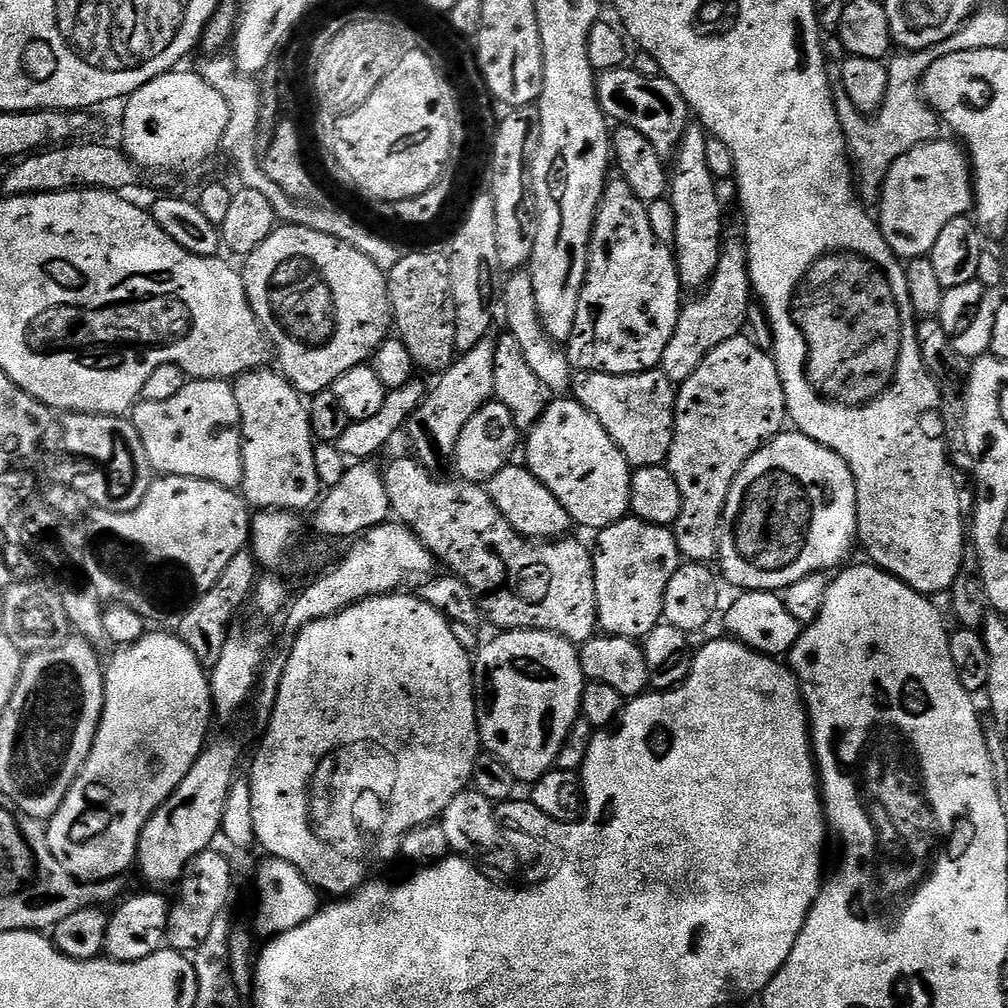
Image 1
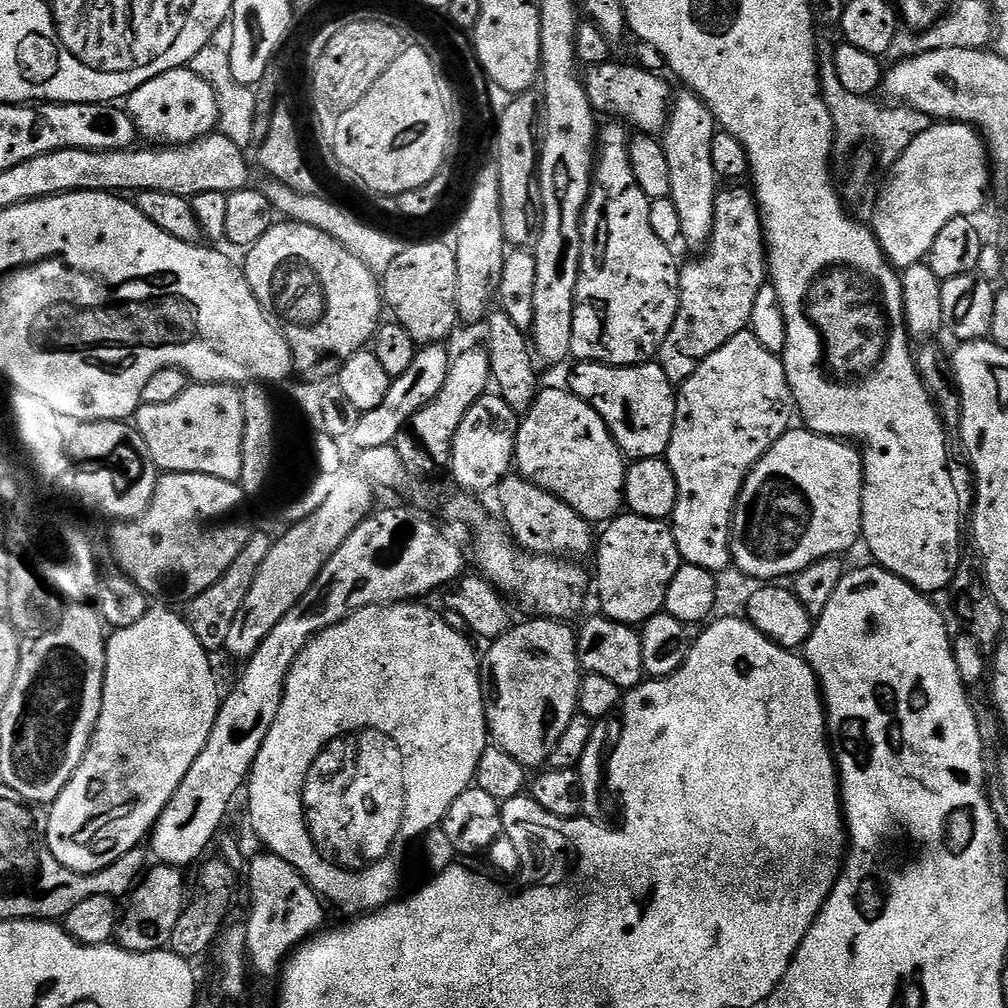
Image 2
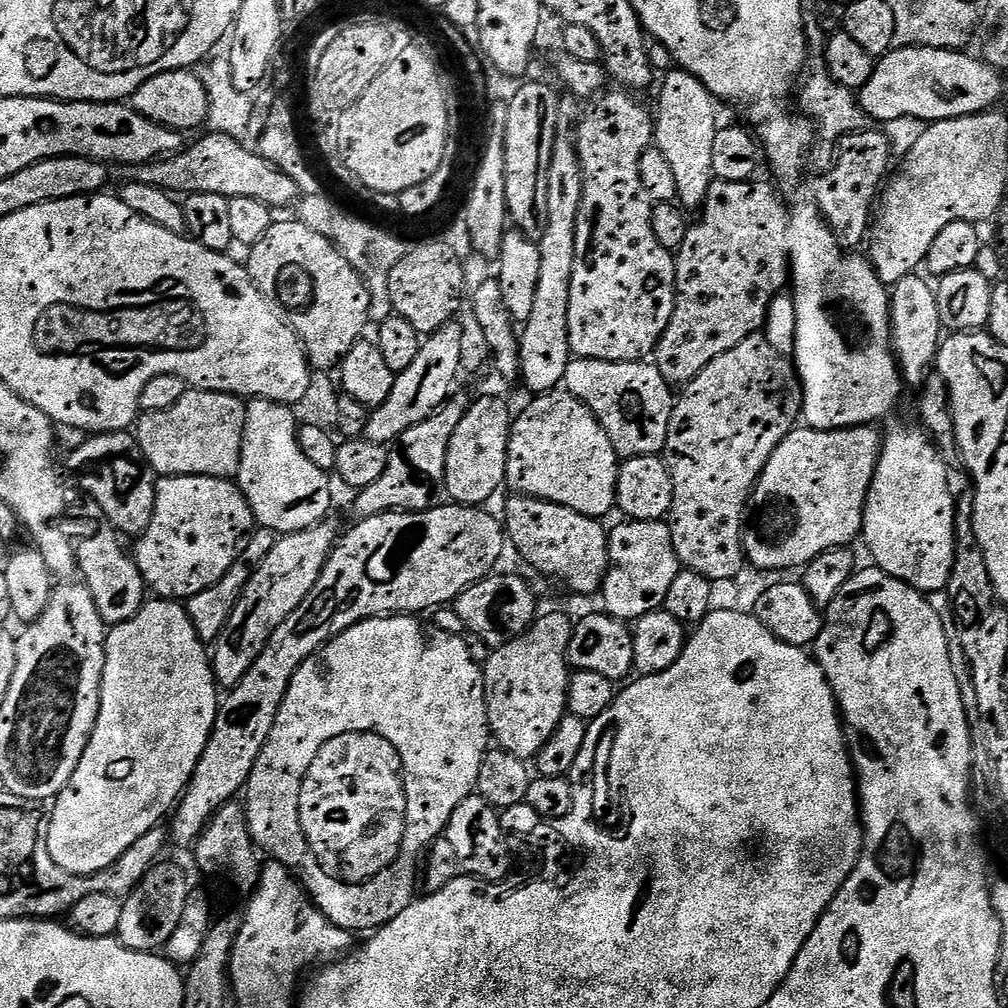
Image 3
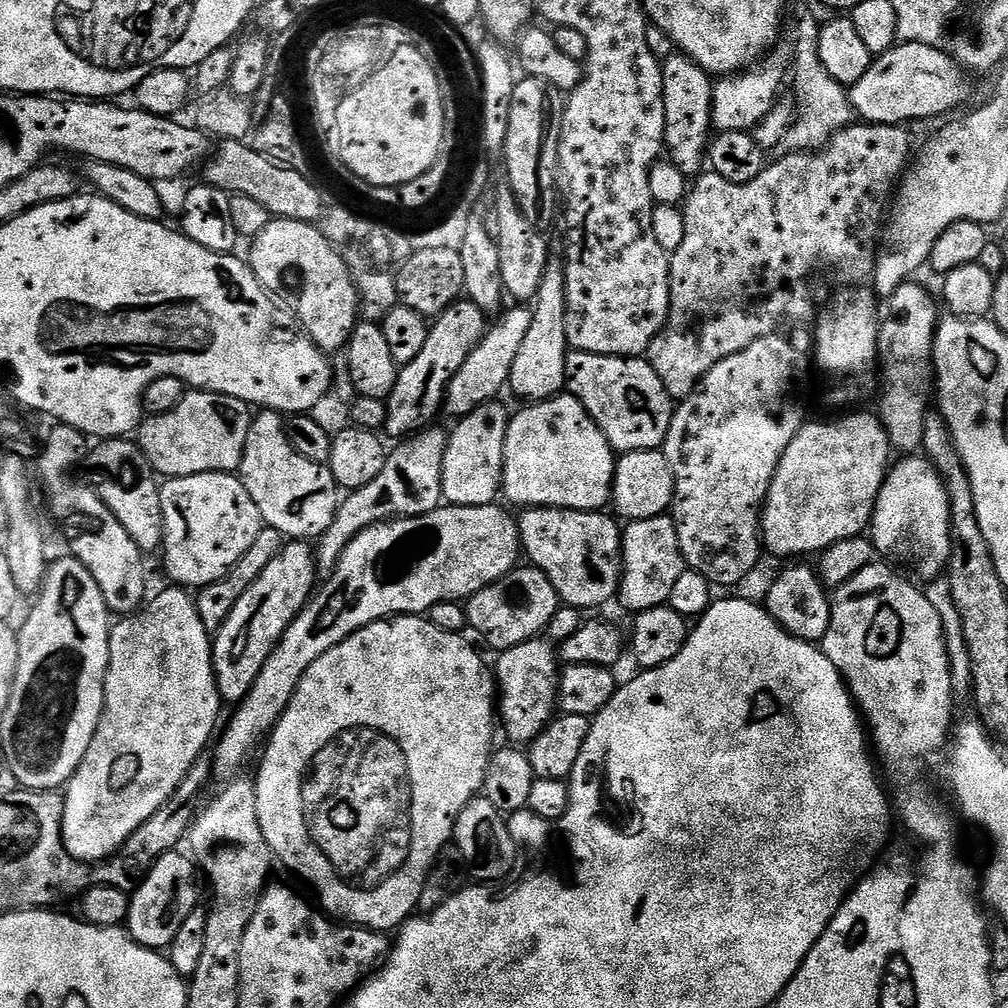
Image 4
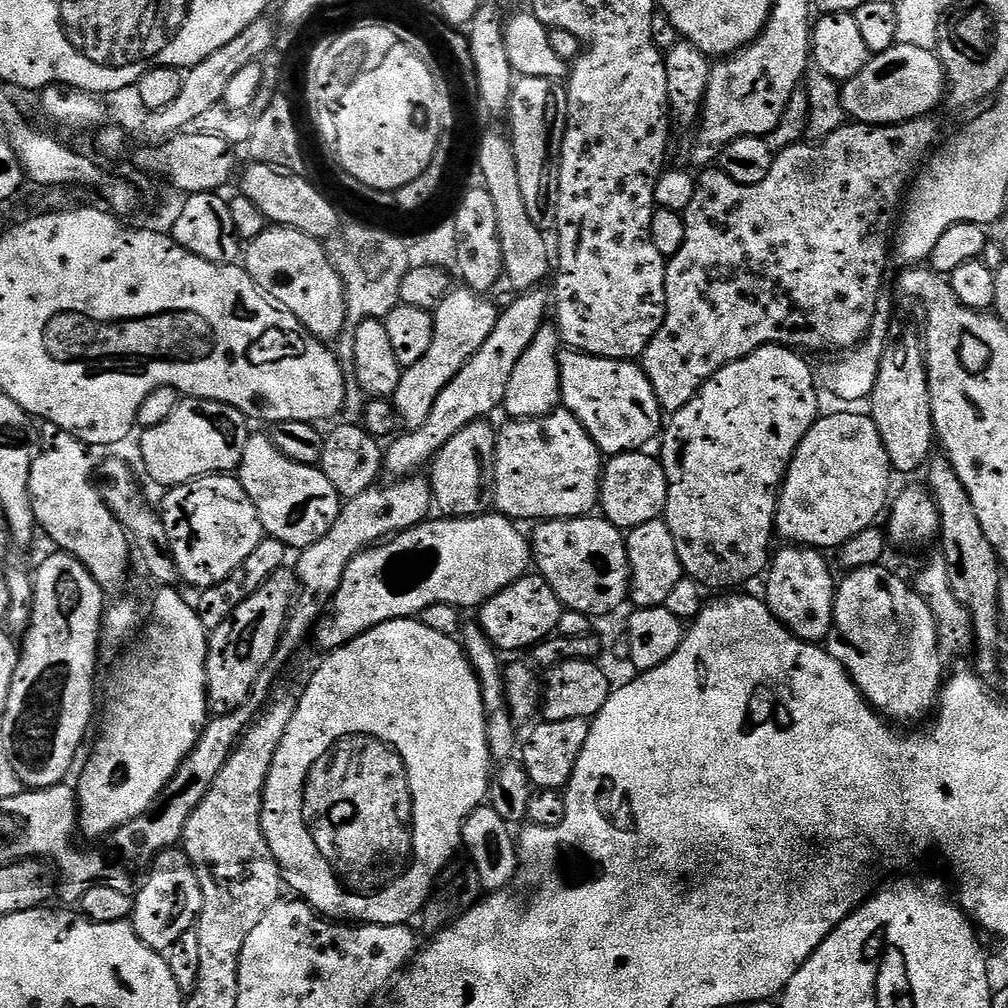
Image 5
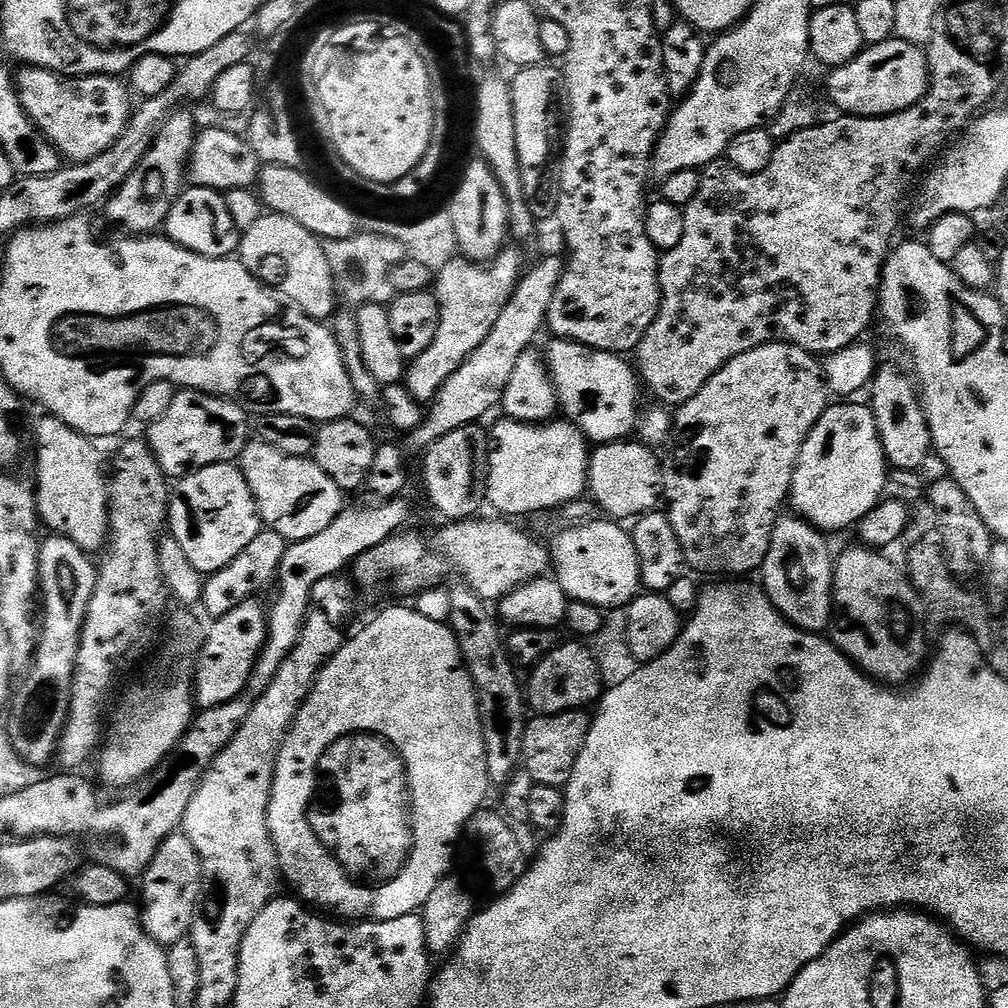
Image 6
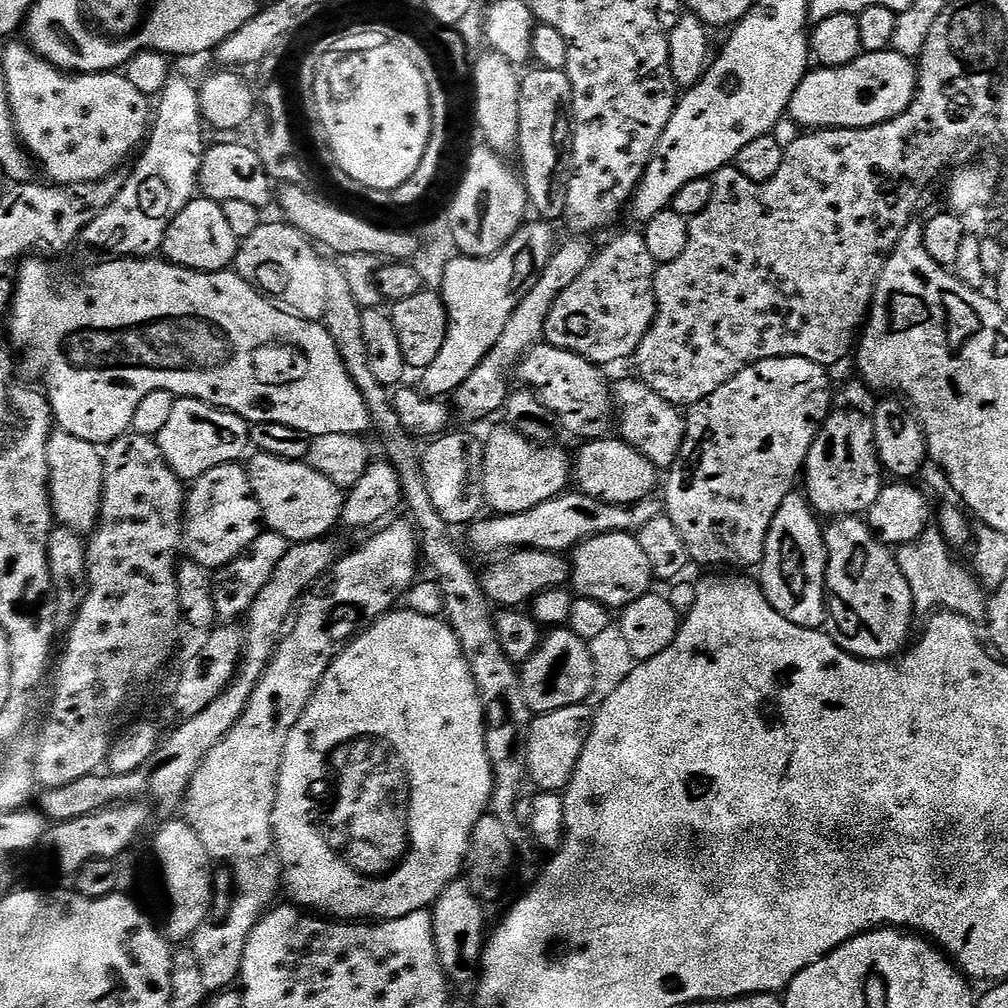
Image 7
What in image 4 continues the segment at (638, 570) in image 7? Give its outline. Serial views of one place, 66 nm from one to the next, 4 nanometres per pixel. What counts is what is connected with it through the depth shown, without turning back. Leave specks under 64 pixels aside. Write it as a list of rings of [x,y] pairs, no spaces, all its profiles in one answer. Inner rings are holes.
[[[525,508],[519,515],[518,527],[523,555],[532,559],[529,560],[531,567],[537,568],[546,578],[552,580],[554,590],[567,607],[599,610],[604,603],[617,598],[620,591],[620,570],[624,566],[620,553],[622,528],[611,515],[604,516],[608,514],[603,511],[579,512],[569,508]]]

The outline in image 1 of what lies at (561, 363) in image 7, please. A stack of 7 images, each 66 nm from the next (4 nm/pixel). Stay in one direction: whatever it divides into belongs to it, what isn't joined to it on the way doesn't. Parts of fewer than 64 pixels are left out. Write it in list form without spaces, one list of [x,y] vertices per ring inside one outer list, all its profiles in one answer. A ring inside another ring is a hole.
[[[659,370],[650,372],[639,372],[629,376],[615,376],[605,372],[582,372],[575,373],[571,391],[574,399],[577,400],[610,434],[610,438],[622,450],[622,454],[628,459],[633,469],[637,468],[658,468],[667,461],[672,445],[672,431],[676,421],[676,394],[677,385],[666,378],[666,374]]]

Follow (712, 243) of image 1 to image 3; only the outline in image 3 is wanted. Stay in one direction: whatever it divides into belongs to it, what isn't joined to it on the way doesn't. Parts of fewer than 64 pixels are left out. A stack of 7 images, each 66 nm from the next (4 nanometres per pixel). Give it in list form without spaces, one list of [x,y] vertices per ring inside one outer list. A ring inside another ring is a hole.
[[[669,70],[663,73],[662,79],[660,101],[656,108],[654,104],[654,146],[662,150],[666,162],[670,162],[678,185],[676,200],[685,209],[699,210],[704,207],[704,199],[714,179],[714,134],[722,124],[721,105],[716,95],[706,90],[694,74]]]

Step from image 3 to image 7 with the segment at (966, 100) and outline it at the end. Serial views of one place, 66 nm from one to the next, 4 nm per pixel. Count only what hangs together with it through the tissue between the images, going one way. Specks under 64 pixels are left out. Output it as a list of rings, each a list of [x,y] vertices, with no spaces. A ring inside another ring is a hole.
[[[891,50],[886,52],[864,52],[854,62],[850,62],[841,68],[826,68],[823,66],[813,67],[802,78],[802,82],[798,86],[798,90],[794,90],[794,98],[790,102],[787,115],[789,117],[793,116],[793,118],[801,124],[801,129],[804,130],[819,130],[822,128],[869,128],[875,124],[881,124],[887,120],[893,120],[894,118],[898,118],[898,114],[905,112],[912,104],[912,99],[916,97],[916,70],[917,65],[913,63],[909,57]]]

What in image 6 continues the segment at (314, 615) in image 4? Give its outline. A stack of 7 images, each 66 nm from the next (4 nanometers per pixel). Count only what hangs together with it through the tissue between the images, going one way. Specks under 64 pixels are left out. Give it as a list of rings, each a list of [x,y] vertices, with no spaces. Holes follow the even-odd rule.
[[[480,519],[445,523],[436,544],[423,540],[413,530],[392,536],[357,558],[354,565],[355,583],[361,589],[392,583],[394,591],[412,598],[431,588],[441,587],[447,576],[456,575],[461,576],[459,579],[481,600],[500,602],[519,587],[549,575],[552,557],[545,545],[543,548],[534,537],[527,536],[507,519]]]

